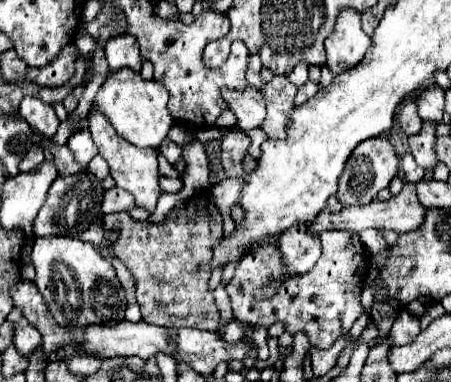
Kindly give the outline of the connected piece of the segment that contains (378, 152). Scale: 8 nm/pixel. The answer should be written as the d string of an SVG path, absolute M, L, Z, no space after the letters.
M373 137L371 141L363 141L355 153L347 159L347 169L339 179L337 199L341 205L367 205L371 203L381 189L389 185L389 181L397 175L397 155L387 137Z

